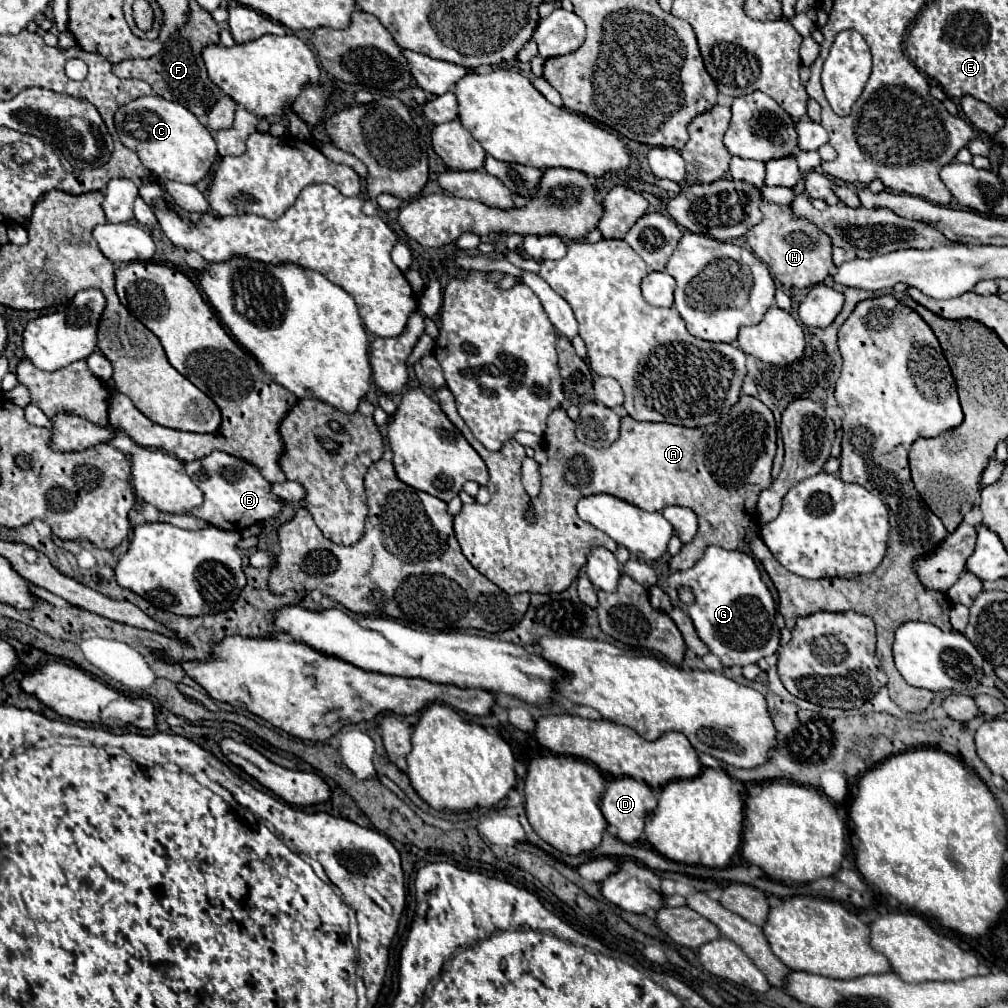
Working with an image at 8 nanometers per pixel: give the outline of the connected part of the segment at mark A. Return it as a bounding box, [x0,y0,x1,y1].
[437,388,777,594]

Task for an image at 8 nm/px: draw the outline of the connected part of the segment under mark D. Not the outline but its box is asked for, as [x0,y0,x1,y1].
[601,776,655,842]

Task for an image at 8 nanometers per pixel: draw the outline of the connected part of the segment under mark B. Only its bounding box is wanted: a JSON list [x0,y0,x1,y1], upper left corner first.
[185,450,283,532]

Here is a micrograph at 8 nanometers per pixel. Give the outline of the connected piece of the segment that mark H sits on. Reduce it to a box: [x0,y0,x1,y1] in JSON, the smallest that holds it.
[745,202,833,288]

